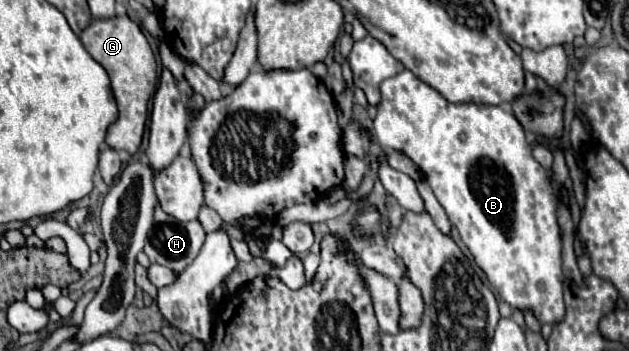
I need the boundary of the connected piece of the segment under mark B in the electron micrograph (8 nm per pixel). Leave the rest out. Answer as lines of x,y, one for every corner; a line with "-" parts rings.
405,69
381,83
381,105
373,125
381,147
403,151
421,169
451,225
459,231
461,241
469,247
475,263
483,269
499,297
513,309
531,311
541,325
563,321
561,231
555,219
557,199
547,181
547,169
533,159
523,127
511,117
511,111
501,105
449,103
441,93

